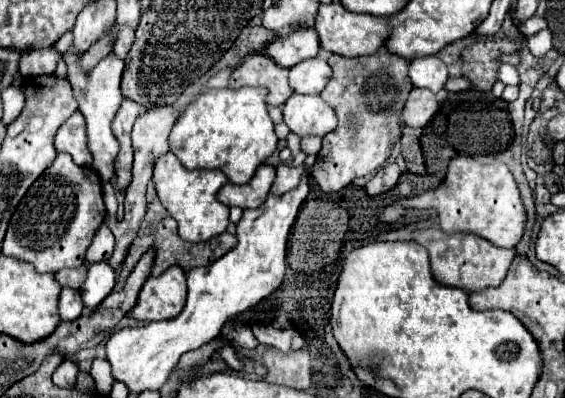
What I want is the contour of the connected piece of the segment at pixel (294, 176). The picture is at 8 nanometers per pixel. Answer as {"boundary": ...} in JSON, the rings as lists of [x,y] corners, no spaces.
{"boundary":[[[278,164],[278,166],[276,166],[276,180],[274,180],[270,192],[280,196],[280,194],[296,188],[302,178],[304,178],[304,166],[292,168],[292,166],[288,166],[288,164]]]}

